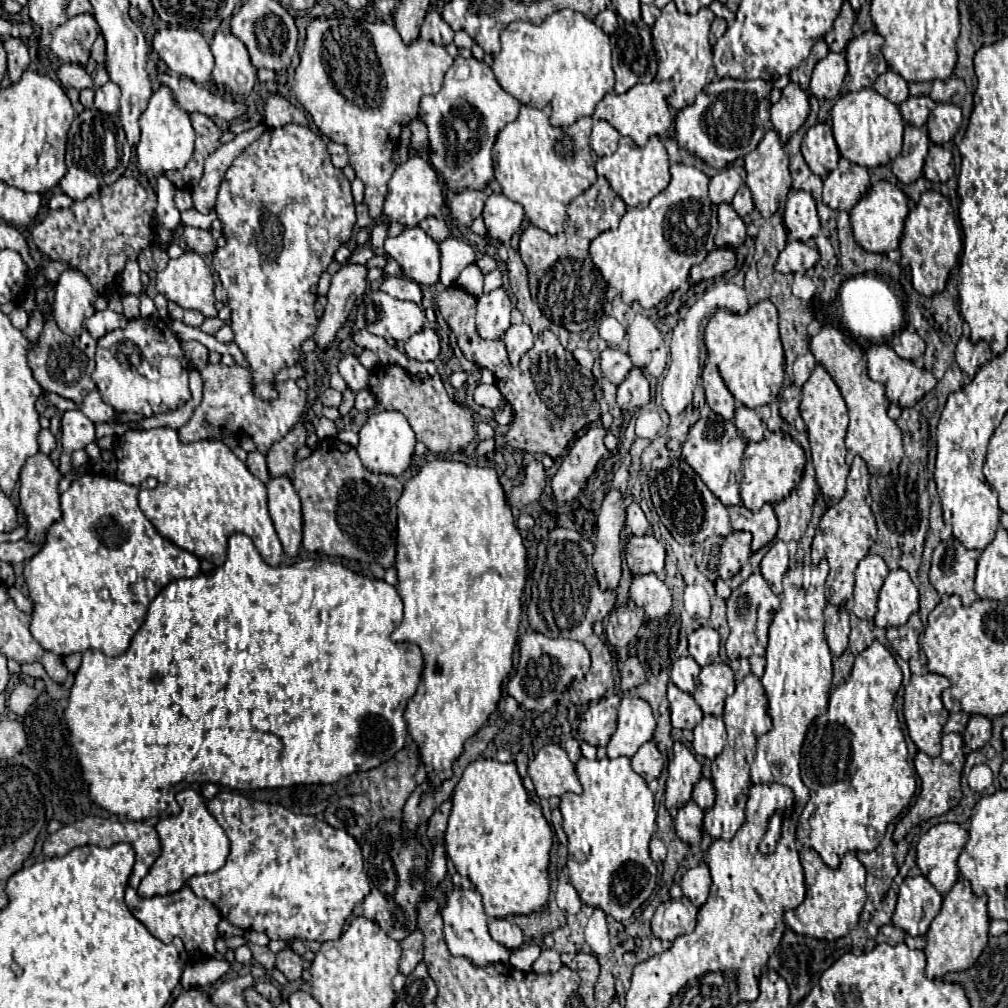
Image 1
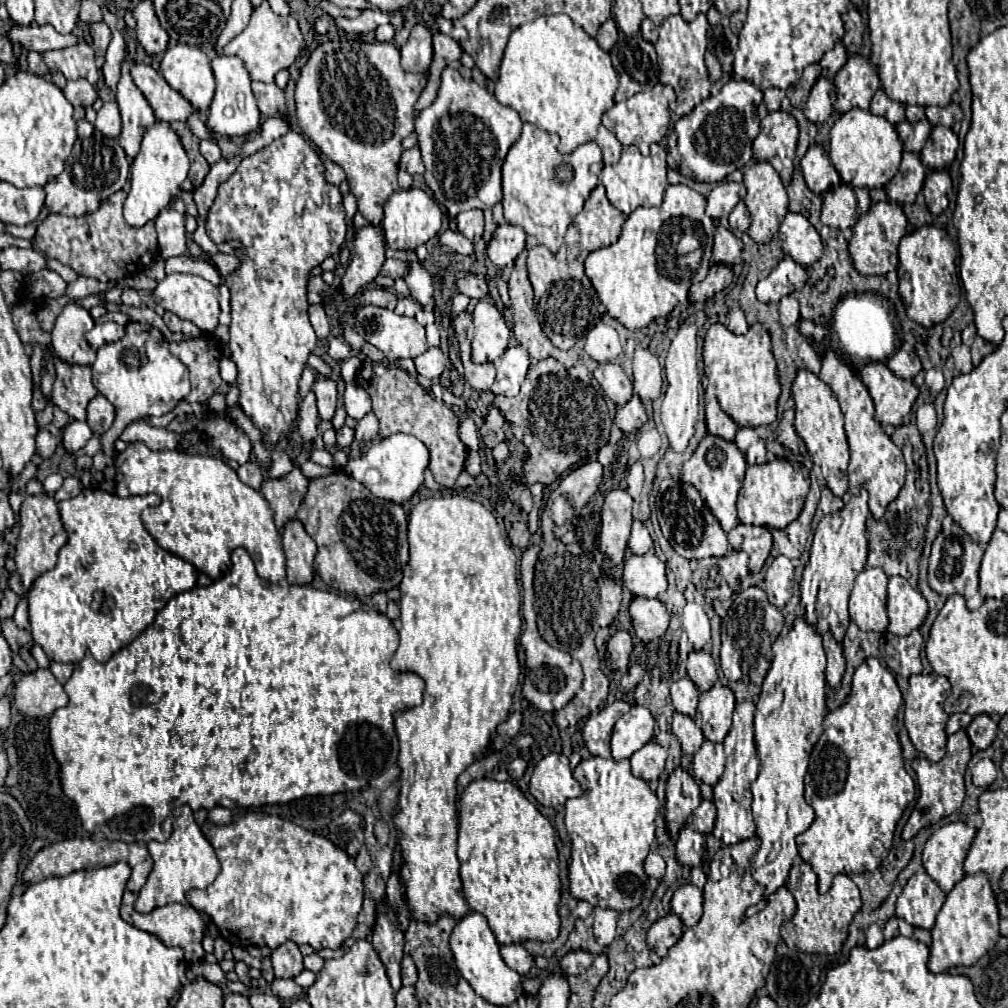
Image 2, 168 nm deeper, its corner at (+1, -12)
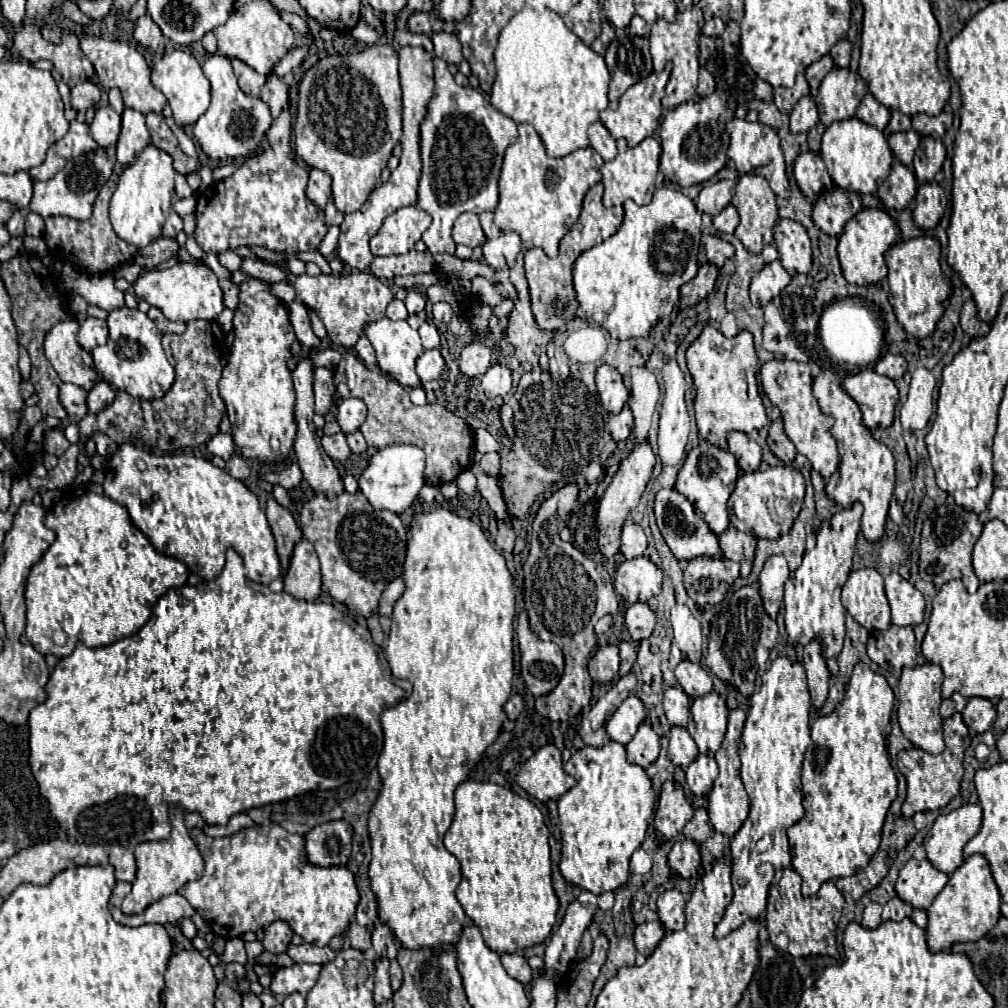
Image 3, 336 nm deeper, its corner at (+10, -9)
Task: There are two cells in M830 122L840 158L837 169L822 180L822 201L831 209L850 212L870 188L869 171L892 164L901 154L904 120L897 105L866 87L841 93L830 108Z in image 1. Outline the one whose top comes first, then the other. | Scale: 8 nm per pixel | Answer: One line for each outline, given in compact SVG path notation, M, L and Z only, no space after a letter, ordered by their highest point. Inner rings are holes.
M874 88L841 93L830 108L830 122L840 158L855 165L874 171L877 167L892 164L894 158L901 154L904 120L900 109Z
M839 158L838 167L822 180L822 201L831 209L850 212L853 206L868 192L870 188L870 172L865 166L855 165L847 159Z

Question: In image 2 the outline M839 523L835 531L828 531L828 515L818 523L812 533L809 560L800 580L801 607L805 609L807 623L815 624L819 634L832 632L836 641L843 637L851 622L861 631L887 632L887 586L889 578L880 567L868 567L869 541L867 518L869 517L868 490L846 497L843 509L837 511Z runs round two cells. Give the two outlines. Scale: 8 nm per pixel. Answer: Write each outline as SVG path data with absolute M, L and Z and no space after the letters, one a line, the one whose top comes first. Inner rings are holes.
M860 489L858 494L848 495L843 509L837 514L840 518L835 531L828 531L828 515L813 530L810 557L803 570L799 591L807 623L815 624L821 635L824 631L832 632L834 639L841 642L851 623L849 598L854 580L867 564L869 541L866 522L870 515L868 490Z
M868 567L856 576L849 598L849 617L861 631L887 632L889 578L880 567Z

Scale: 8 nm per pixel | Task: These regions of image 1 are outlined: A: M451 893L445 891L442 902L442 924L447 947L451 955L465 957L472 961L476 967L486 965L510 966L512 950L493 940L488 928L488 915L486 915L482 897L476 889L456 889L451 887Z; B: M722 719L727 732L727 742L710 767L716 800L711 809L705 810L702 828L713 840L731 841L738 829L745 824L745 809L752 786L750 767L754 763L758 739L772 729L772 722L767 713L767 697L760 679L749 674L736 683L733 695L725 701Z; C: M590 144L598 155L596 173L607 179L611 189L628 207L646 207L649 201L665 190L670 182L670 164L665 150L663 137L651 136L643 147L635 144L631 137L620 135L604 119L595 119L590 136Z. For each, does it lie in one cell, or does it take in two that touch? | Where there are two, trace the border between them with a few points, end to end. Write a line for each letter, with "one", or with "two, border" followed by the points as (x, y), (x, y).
A: one
B: one
C: two, border (621, 135), (616, 149), (612, 153), (598, 158)

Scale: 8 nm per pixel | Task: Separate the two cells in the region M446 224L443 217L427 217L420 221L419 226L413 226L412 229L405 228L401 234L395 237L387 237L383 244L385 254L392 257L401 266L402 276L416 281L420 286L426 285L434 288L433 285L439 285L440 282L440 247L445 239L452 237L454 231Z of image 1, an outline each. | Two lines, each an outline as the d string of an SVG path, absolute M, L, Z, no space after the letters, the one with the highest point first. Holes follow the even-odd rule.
M427 217L419 223L419 227L428 233L429 237L433 238L437 244L442 243L445 239L452 237L454 231L451 231L451 227L446 224L446 220L443 217Z
M421 227L405 228L401 234L387 237L383 249L401 266L402 276L420 286L439 285L440 247Z

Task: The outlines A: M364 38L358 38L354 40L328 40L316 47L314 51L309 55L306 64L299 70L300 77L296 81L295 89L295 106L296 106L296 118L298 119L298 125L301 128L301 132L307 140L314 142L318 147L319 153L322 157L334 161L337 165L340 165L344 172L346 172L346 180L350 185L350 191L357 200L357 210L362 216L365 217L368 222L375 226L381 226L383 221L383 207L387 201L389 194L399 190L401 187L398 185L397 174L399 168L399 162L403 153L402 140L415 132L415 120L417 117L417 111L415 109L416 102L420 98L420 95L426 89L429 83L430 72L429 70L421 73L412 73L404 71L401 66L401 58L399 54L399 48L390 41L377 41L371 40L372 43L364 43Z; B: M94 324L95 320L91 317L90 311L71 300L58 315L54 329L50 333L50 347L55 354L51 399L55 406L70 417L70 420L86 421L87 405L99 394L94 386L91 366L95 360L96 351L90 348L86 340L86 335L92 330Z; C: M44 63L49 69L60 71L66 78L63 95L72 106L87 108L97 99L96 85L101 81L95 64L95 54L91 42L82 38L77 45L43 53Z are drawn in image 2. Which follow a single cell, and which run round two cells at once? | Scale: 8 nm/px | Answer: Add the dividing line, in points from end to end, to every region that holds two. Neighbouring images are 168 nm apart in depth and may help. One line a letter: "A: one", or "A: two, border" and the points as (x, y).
A: one
B: two, border (55, 356), (57, 355), (67, 362), (90, 365)
C: two, border (68, 80), (84, 78), (95, 85)

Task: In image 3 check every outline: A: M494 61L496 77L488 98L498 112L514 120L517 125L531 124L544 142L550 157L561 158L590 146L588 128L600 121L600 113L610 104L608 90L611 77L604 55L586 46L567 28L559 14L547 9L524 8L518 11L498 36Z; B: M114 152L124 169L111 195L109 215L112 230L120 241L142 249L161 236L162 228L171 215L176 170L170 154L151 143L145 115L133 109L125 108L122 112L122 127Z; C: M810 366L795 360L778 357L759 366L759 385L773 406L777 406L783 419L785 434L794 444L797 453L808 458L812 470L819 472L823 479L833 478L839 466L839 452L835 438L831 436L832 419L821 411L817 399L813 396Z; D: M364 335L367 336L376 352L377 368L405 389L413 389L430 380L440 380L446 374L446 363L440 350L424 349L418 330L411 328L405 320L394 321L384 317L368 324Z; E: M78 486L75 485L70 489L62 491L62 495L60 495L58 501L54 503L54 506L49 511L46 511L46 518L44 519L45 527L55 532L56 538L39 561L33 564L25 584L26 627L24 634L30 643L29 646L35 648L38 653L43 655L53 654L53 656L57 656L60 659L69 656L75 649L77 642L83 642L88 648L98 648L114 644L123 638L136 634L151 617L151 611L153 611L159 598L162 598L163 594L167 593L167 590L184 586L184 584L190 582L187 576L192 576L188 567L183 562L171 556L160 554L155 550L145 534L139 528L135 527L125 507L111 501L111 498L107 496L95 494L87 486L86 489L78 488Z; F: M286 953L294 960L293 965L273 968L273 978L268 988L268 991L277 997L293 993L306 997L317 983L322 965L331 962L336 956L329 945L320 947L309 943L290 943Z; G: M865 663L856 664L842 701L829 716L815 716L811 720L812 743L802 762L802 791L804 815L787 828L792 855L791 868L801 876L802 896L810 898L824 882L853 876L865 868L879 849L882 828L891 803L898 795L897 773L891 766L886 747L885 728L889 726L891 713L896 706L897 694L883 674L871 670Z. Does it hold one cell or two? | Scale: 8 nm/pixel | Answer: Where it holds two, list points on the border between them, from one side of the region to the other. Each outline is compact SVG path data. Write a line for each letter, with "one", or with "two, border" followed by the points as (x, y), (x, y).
A: one
B: two, border (150, 143), (138, 154), (135, 161), (124, 167)
C: one
D: two, border (424, 349), (415, 361), (415, 371), (422, 383)
E: one
F: two, border (294, 963), (312, 962), (322, 964)
G: one

